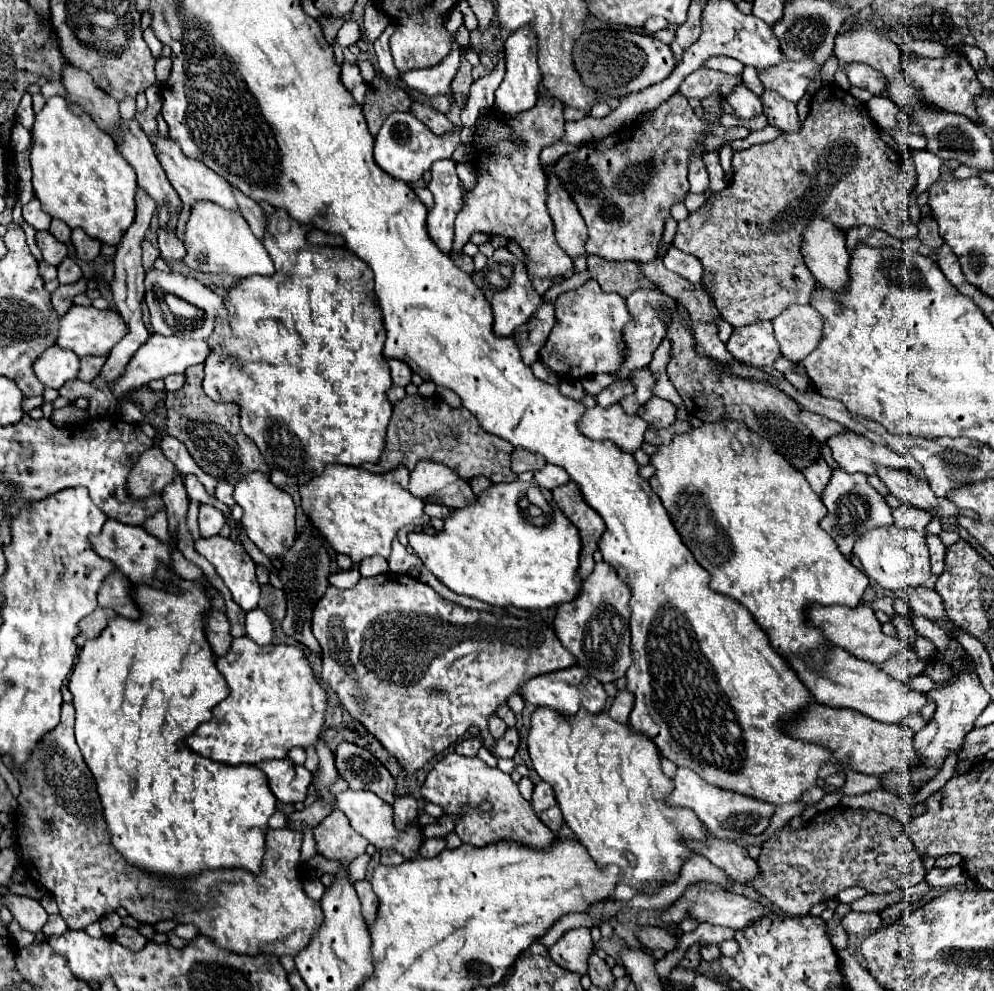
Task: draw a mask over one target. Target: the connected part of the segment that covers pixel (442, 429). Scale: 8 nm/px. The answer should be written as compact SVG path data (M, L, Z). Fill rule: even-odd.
M407 395L403 401L393 405L393 417L387 427L387 449L377 465L363 463L363 469L371 473L389 473L401 465L409 471L415 469L417 461L439 461L455 471L461 479L473 479L475 475L483 475L493 479L493 483L515 481L517 475L511 473L509 459L513 453L513 445L483 431L473 413L465 407L453 409L441 397L421 397Z

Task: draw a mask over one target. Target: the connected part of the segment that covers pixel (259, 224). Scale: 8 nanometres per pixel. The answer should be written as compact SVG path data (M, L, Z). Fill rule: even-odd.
M235 189L235 197L237 197L237 203L239 203L239 207L241 207L241 213L243 213L245 221L249 223L253 235L255 235L257 239L263 239L263 237L265 237L265 231L267 231L267 215L265 215L265 211L261 209L259 203L251 201L251 199L245 197L243 193L239 193L237 189Z

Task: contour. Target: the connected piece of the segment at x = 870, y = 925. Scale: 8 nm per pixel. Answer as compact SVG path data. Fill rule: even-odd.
M847 913L841 921L843 929L849 933L849 935L867 935L867 933L873 933L881 927L881 917L877 913Z

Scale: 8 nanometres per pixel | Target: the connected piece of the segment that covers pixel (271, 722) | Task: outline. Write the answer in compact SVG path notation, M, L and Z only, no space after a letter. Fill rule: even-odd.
M239 637L231 641L227 655L215 659L215 665L231 693L225 701L215 705L213 719L201 723L185 739L187 747L227 765L259 763L257 767L267 775L269 787L279 801L305 801L313 775L303 765L295 765L285 757L291 747L315 745L327 707L327 693L315 681L307 657L293 645L259 647L251 639Z

